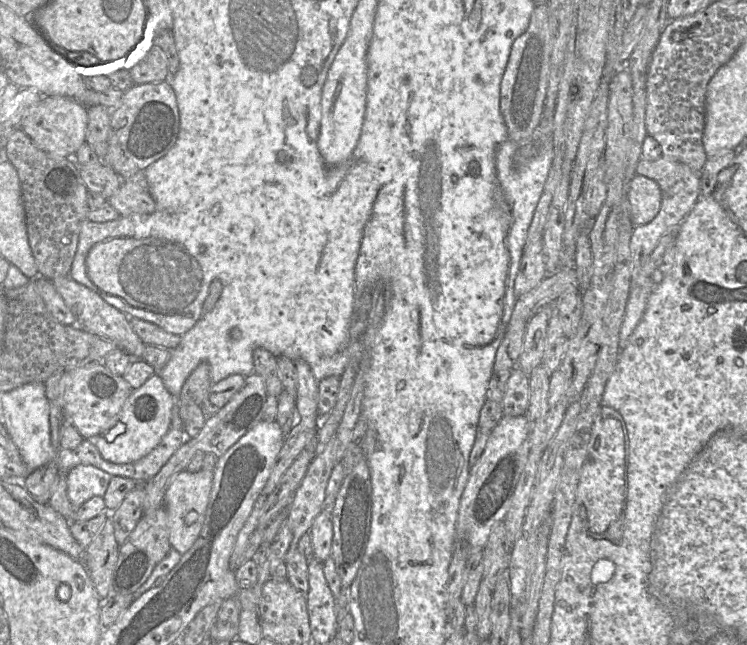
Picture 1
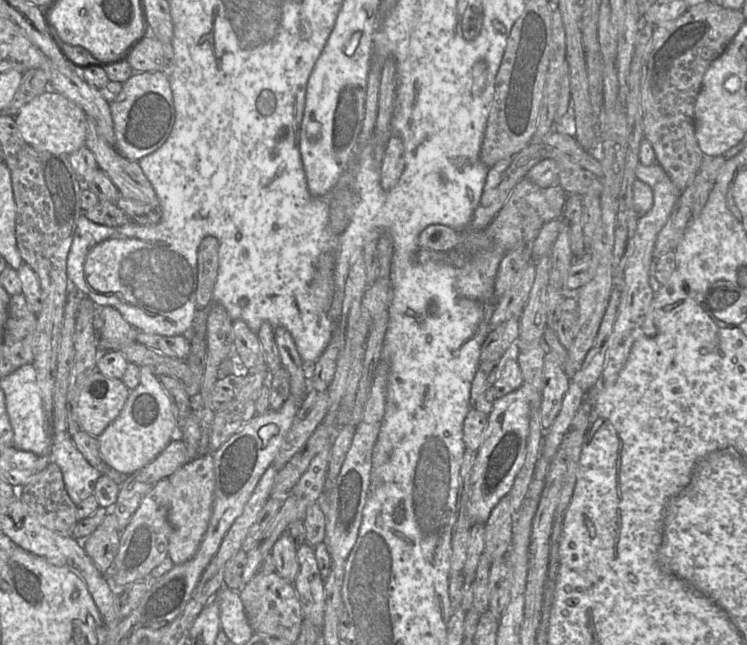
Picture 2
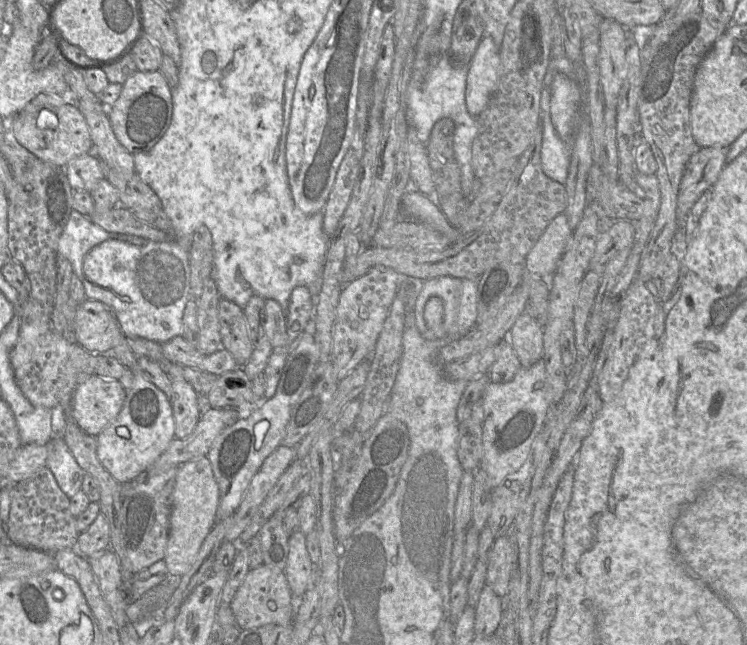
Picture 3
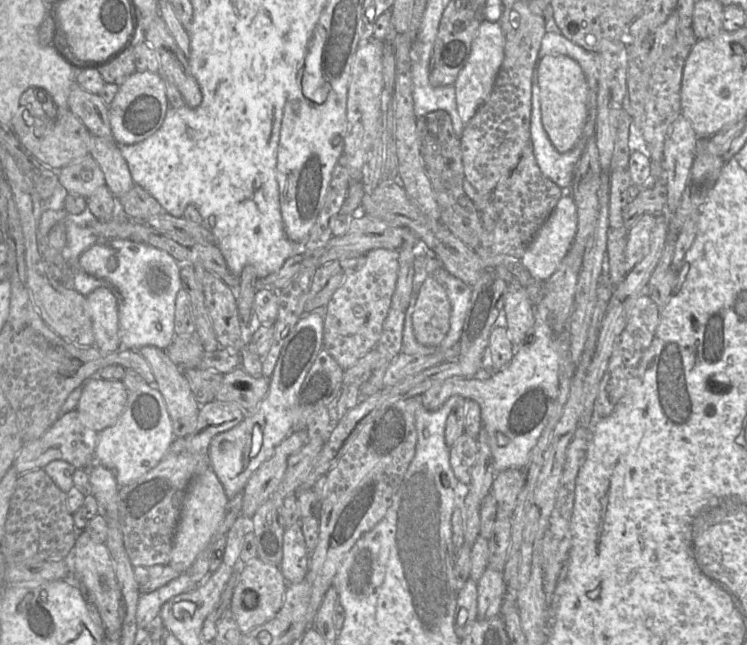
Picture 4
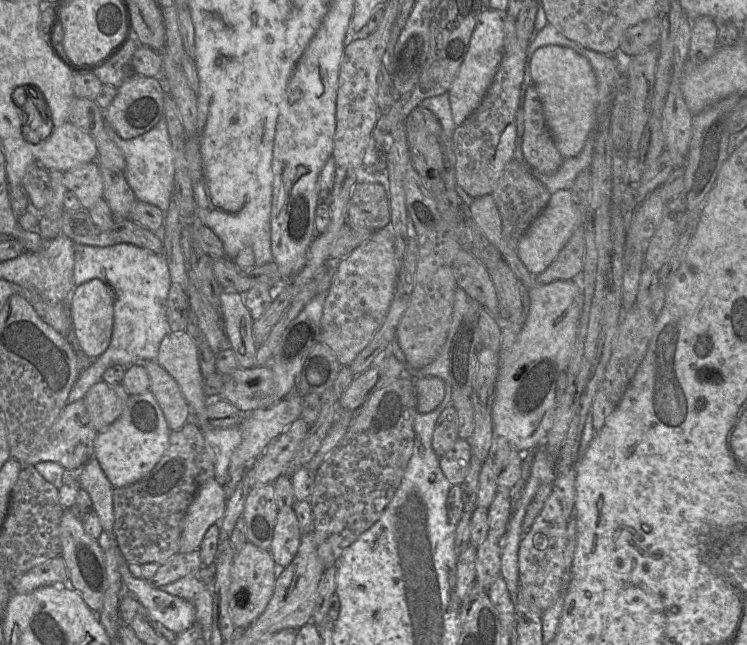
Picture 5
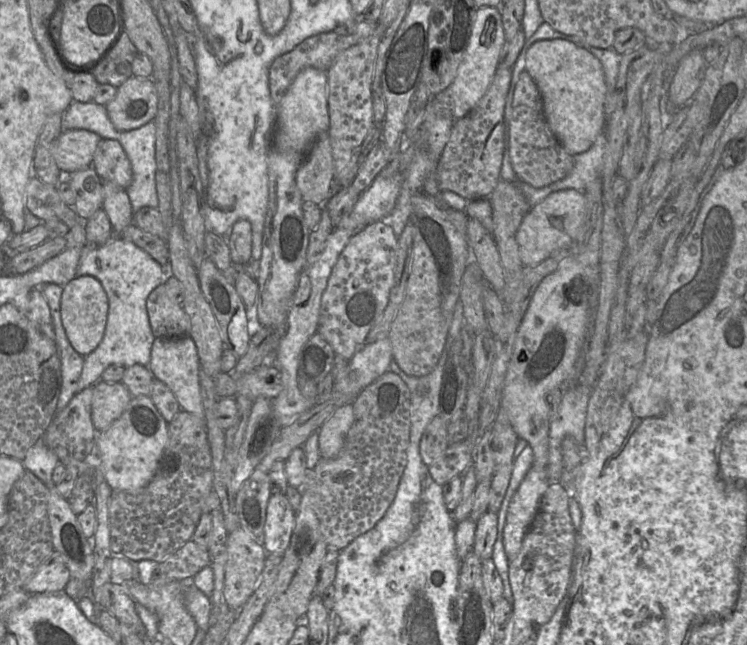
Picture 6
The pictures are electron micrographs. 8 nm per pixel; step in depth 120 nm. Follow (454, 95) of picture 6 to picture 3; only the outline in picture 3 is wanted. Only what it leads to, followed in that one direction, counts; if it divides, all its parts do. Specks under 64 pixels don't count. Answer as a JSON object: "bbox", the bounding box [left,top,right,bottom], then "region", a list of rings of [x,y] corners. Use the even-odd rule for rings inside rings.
{"bbox":[465,34,500,117],"region":[[[485,34],[480,40],[467,69],[465,102],[470,115],[478,117],[485,108],[491,93],[497,85],[499,66],[500,48],[495,44],[491,36]]]}

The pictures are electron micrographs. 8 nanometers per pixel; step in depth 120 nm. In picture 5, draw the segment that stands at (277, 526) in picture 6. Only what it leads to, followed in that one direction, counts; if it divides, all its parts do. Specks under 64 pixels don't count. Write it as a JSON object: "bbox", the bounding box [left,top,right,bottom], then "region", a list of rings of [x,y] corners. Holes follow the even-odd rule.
{"bbox":[270,507,301,566],"region":[[[292,507],[279,508],[270,554],[276,564],[288,566],[300,546],[301,530]]]}

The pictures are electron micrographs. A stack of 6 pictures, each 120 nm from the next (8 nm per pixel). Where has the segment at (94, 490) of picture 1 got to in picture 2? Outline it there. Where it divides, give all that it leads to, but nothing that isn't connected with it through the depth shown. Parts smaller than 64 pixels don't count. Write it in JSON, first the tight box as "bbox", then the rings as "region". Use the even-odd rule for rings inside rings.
{"bbox":[49,431,102,505],"region":[[[67,431],[54,433],[49,457],[50,462],[60,467],[66,491],[76,505],[94,495],[96,482],[102,474],[88,463]]]}

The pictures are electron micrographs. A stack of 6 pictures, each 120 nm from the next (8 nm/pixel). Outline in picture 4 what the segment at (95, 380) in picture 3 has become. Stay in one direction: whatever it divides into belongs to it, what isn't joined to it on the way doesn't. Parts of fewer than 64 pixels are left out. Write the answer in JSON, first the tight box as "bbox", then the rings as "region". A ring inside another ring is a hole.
{"bbox":[76,377,128,433],"region":[[[92,377],[83,384],[76,411],[90,429],[99,433],[118,420],[127,397],[128,391],[121,380]]]}

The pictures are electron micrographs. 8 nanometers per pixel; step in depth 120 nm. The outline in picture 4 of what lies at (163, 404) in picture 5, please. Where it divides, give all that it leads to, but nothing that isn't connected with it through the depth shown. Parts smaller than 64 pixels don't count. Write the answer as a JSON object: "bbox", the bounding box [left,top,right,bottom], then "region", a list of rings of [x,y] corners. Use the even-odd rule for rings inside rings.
{"bbox":[137,346,200,438],"region":[[[143,346],[137,351],[151,367],[155,377],[154,386],[163,396],[174,436],[186,438],[195,428],[200,408],[200,404],[197,403],[191,392],[189,382],[182,374],[181,369],[170,360],[165,350],[154,346]]]}

